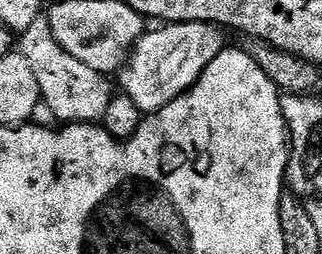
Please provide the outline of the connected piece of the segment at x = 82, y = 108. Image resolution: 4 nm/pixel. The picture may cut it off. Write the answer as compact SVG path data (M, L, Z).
M34 17L30 26L19 34L19 52L30 64L31 72L38 81L42 103L51 109L58 123L88 125L104 121L112 98L106 77L75 60L57 43L49 27L48 17Z

